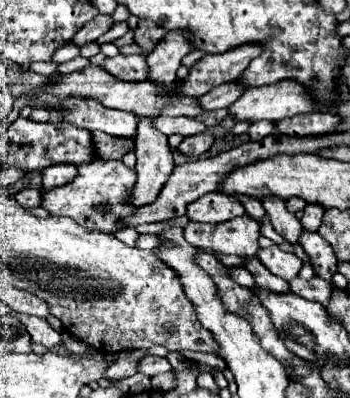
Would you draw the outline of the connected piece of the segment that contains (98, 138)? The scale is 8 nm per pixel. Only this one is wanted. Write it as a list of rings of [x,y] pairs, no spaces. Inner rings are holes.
[[[93,134],[93,144],[97,146],[97,156],[103,160],[121,160],[125,152],[133,150],[133,140],[121,140],[107,134]]]

